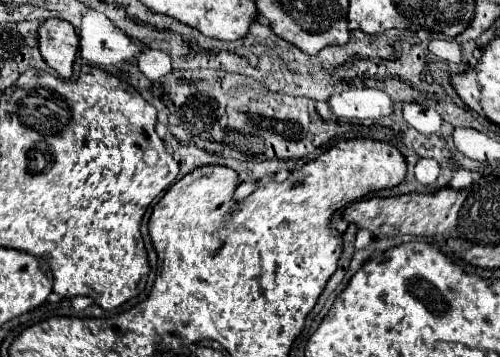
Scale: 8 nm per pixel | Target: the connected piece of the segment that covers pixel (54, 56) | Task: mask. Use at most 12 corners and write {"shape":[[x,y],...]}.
{"shape":[[57,18],[39,28],[43,60],[71,78],[79,50],[75,28]]}

